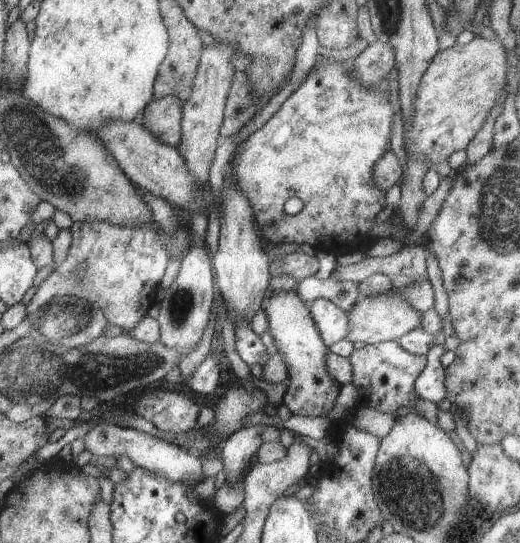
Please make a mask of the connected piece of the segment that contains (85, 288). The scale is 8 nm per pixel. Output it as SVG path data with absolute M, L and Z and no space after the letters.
M74 222L70 231L72 244L66 259L40 284L34 297L26 305L27 313L43 307L53 298L75 296L95 304L95 307L103 311L110 325L121 327L122 334L133 337L135 325L145 317L149 307L152 307L157 283L163 279L165 267L169 263L170 255L165 251L158 234L147 228L116 226L100 222Z

